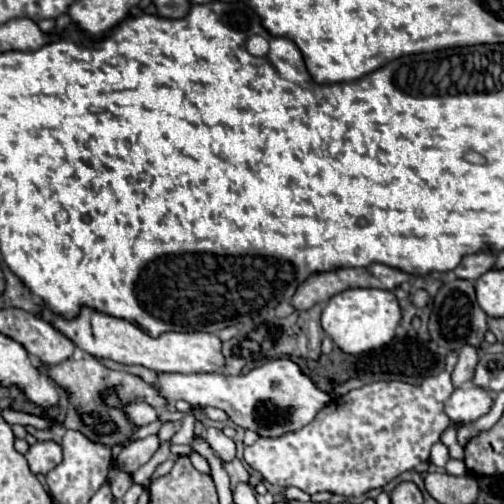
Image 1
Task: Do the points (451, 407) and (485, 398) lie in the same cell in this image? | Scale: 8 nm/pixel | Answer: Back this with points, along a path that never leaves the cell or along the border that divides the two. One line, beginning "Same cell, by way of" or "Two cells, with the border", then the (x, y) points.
Same cell, by way of (460, 410)

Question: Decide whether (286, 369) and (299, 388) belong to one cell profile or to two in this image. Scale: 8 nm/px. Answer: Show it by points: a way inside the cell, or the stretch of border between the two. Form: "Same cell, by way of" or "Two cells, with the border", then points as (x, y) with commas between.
Same cell, by way of (296, 378)

